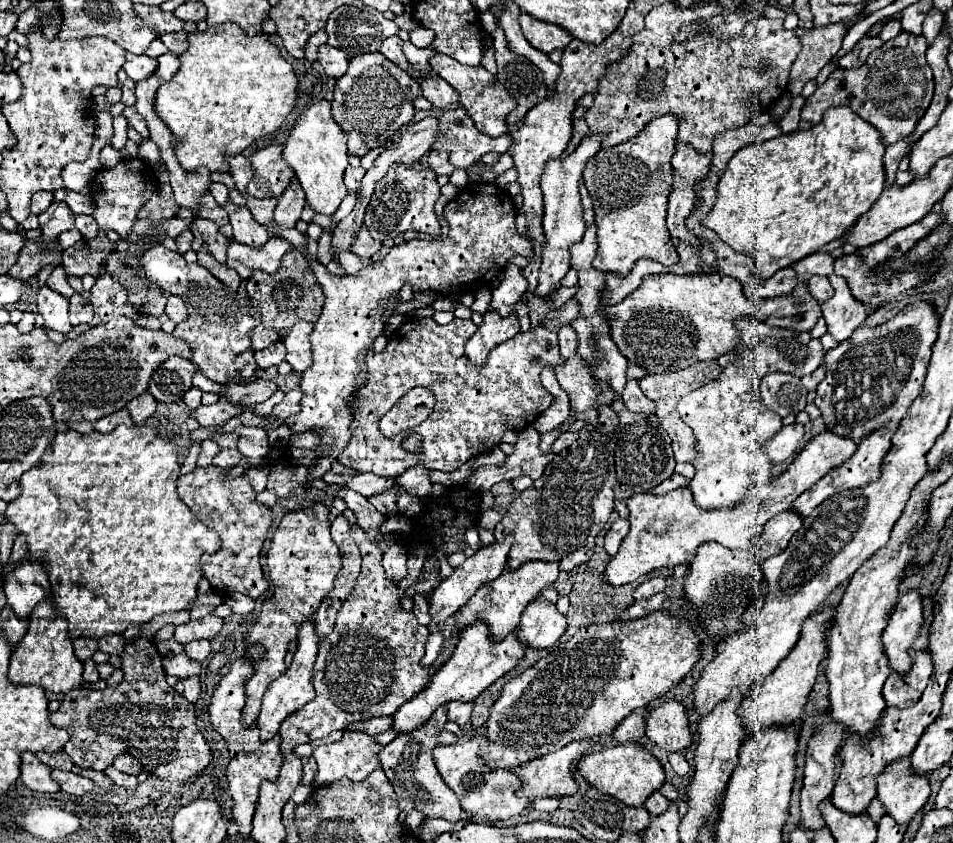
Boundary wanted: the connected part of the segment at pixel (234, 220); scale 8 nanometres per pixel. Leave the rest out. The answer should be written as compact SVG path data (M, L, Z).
M226 201L224 203L224 209L228 211L228 217L230 217L230 225L234 229L234 239L238 243L244 243L244 245L250 245L250 247L262 247L270 237L268 237L268 231L254 221L250 209L246 205L238 207L234 205L232 201Z

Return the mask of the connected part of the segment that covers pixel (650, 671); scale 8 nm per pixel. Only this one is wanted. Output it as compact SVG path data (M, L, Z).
M654 611L652 615L634 621L612 621L582 627L572 641L566 641L534 667L504 685L500 699L492 705L486 719L488 749L486 753L482 751L482 761L494 769L512 769L530 759L554 753L570 741L610 735L634 709L648 707L650 701L668 693L698 659L700 645L696 633L690 629L688 621L676 619L668 611Z

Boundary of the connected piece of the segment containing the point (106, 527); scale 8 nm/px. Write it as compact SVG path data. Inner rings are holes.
M120 425L112 433L98 433L92 431L90 435L82 435L78 431L66 431L56 433L56 437L50 441L50 447L46 447L46 453L40 459L40 465L30 469L22 475L22 495L8 503L6 519L18 527L18 531L28 541L28 555L44 559L44 569L50 575L52 583L52 597L56 611L66 617L68 621L68 633L72 639L76 637L94 637L100 639L104 635L122 635L132 625L144 625L154 615L168 613L168 611L184 611L190 607L190 603L198 595L198 583L202 579L202 567L200 557L202 553L214 553L220 547L220 537L216 531L208 529L204 523L200 523L192 511L182 503L182 499L176 493L176 479L180 475L180 463L178 463L178 447L162 437L162 433L148 425Z

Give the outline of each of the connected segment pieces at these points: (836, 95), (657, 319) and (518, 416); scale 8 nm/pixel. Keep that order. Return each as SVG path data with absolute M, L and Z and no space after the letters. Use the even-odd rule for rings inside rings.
M900 33L896 39L876 49L862 67L834 69L826 83L822 83L816 93L806 99L802 107L802 119L816 125L822 121L826 109L844 105L874 125L880 131L884 145L892 145L910 137L934 95L932 69L928 67L924 55L926 39L922 35L916 37L912 33Z
M658 273L642 279L640 287L616 305L604 307L604 317L610 323L612 339L620 353L644 367L648 373L680 371L698 361L716 361L720 355L732 351L738 343L734 321L742 315L766 321L770 315L786 315L794 309L794 299L774 297L764 303L752 303L742 295L742 287L732 277L720 273L708 275L674 275Z
M574 297L560 309L548 313L548 317L526 333L518 333L514 339L498 345L488 355L486 367L474 367L464 355L466 341L476 333L472 321L454 319L448 325L438 325L432 317L408 319L398 331L388 337L384 351L368 351L368 381L358 389L352 401L352 439L338 455L338 461L356 471L372 471L380 477L398 477L408 467L422 463L436 471L456 471L468 459L498 447L506 431L522 431L530 427L554 401L554 397L542 387L540 371L546 365L560 365L558 331L562 325L571 325L578 317L578 305ZM412 387L428 387L436 395L436 407L432 415L418 427L402 431L394 439L386 439L378 431L380 419L406 395ZM406 435L422 435L422 451L406 453L400 443Z

